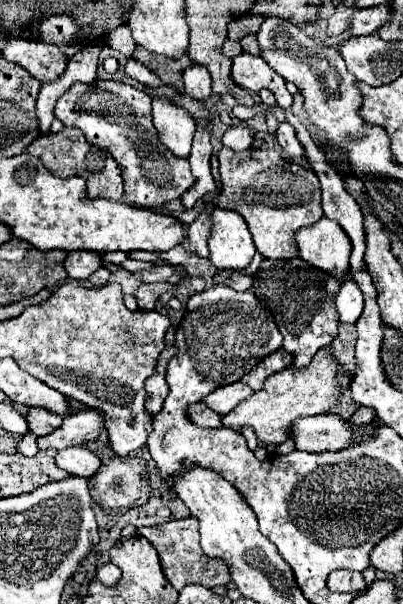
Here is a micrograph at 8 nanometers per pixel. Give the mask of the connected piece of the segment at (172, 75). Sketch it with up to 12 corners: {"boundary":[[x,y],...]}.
{"boundary":[[136,48],[132,58],[152,70],[164,84],[182,92],[182,72],[194,64]]}

